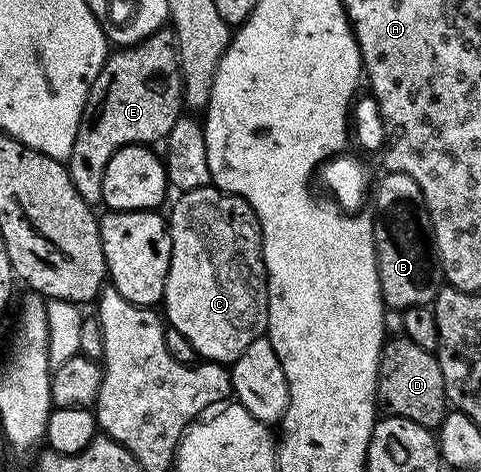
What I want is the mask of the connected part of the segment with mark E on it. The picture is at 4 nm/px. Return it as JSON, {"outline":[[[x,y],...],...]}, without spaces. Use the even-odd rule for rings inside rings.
{"outline":[[[170,29],[158,30],[136,46],[116,49],[91,86],[73,152],[65,159],[73,188],[86,202],[102,203],[103,173],[112,156],[126,146],[162,143],[184,110],[179,49]]]}

